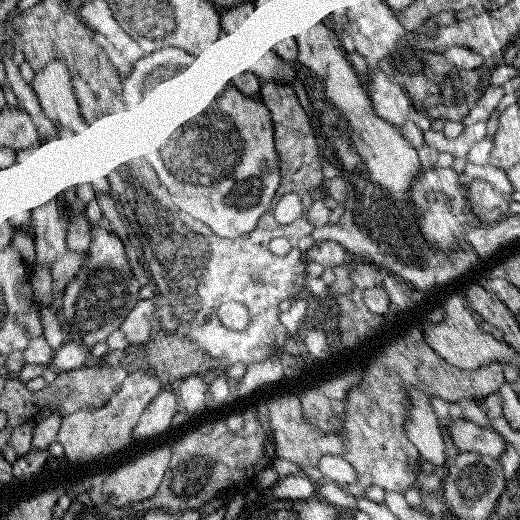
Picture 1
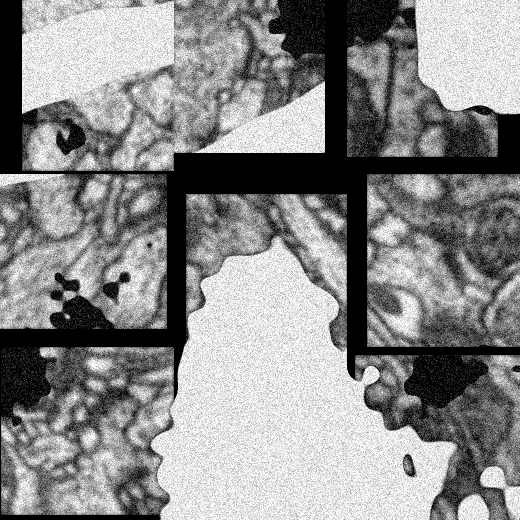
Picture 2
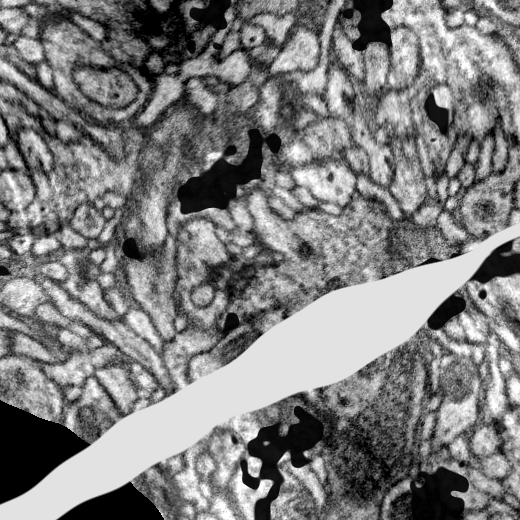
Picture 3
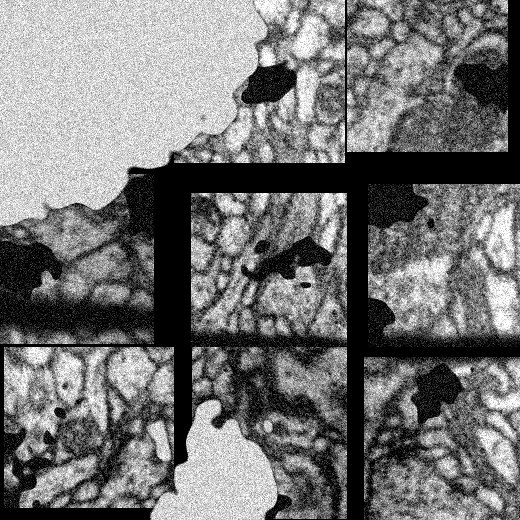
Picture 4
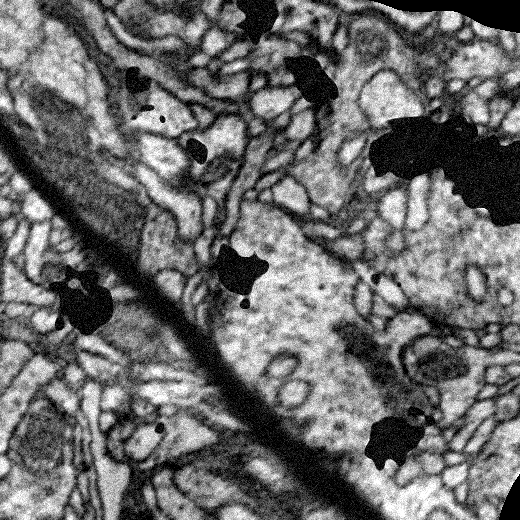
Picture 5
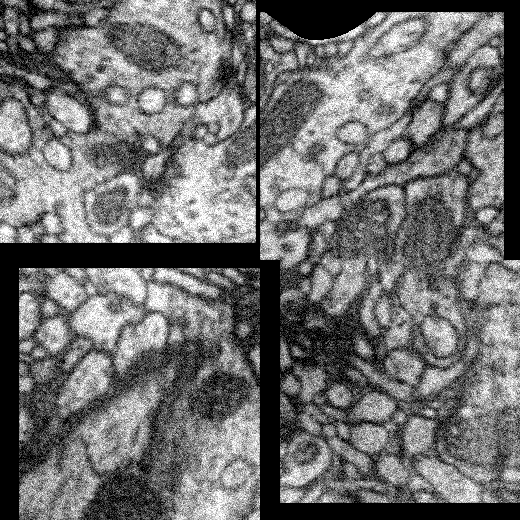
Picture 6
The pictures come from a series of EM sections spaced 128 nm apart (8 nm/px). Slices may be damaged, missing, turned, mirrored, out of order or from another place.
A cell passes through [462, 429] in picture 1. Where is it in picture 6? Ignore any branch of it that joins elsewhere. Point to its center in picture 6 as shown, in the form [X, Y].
[435, 211]

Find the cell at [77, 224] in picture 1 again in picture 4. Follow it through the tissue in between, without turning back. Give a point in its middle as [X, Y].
[377, 50]

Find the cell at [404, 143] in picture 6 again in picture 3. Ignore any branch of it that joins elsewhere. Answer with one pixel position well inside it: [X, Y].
[303, 47]

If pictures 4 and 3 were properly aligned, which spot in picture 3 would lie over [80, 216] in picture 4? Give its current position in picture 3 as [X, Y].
[446, 77]

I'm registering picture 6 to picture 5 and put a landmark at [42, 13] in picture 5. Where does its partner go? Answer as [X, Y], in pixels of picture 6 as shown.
[30, 519]

